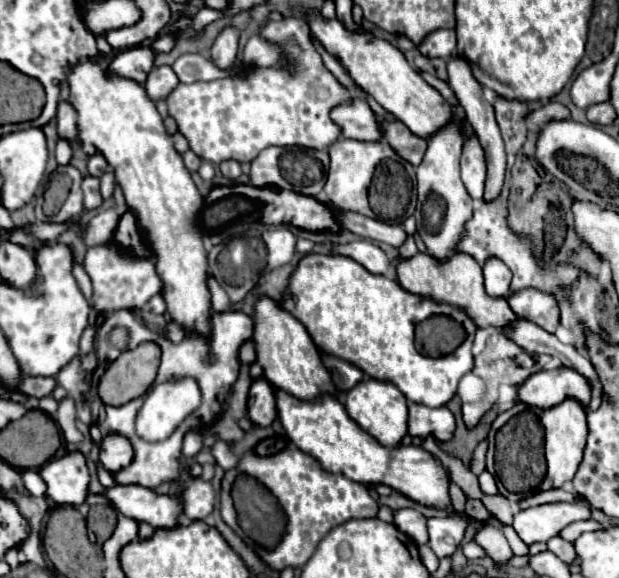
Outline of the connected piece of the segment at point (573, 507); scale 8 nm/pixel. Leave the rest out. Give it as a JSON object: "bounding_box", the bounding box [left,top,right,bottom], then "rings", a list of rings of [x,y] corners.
{"bounding_box":[512,496,588,544],"rings":[[[578,496],[578,502],[552,502],[542,506],[532,506],[528,510],[516,512],[512,528],[522,538],[524,544],[548,542],[558,536],[568,524],[576,520],[588,520],[588,500]]]}

